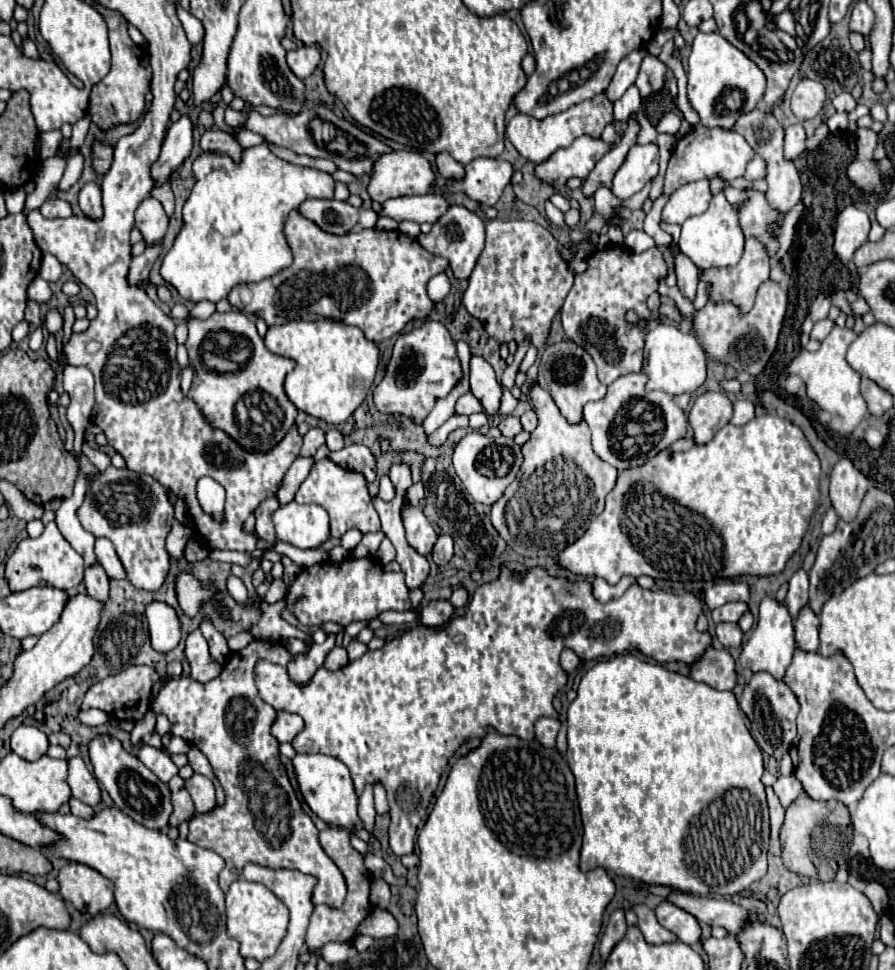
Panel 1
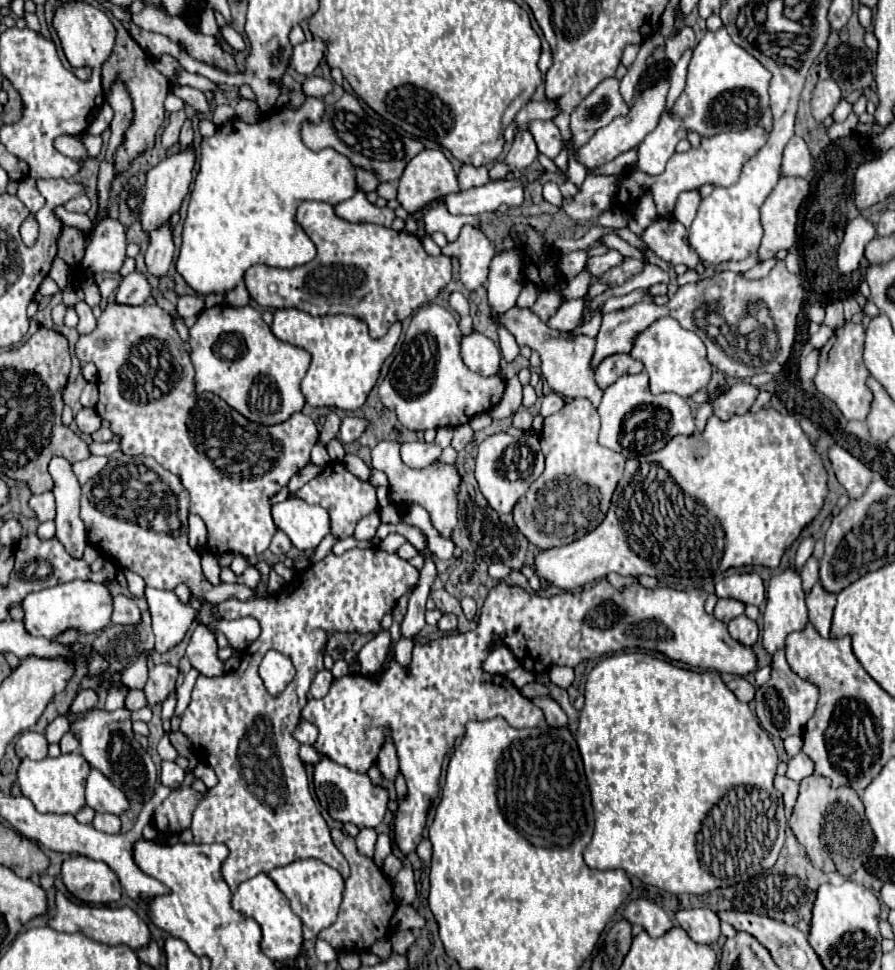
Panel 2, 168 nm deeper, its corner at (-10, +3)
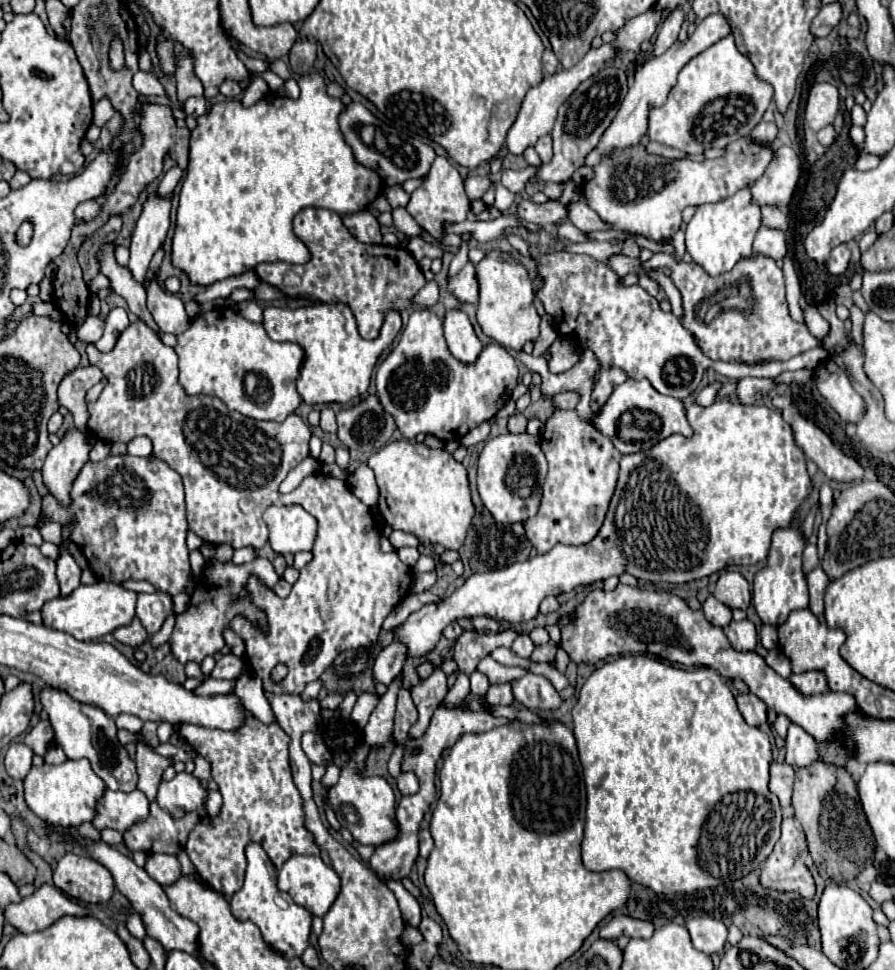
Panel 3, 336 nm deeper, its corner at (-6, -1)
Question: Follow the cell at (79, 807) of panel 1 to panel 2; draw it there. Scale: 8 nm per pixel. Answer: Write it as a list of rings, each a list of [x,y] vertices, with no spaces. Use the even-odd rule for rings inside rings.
[[[97,812],[93,818],[93,828],[101,830],[105,834],[117,834],[121,828],[121,822],[119,822],[119,816],[115,816],[115,814]]]

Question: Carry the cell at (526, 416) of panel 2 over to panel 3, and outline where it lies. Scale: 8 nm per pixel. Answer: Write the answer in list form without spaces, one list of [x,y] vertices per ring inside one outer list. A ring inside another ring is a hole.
[[[513,414],[509,418],[509,432],[511,434],[521,434],[525,432],[525,426],[527,426],[527,418],[523,414]]]

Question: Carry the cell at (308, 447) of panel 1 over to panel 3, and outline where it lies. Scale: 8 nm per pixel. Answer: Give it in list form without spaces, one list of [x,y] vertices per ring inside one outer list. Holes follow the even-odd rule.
[[[331,408],[321,410],[321,430],[323,432],[337,432],[337,422],[335,422],[335,412]]]

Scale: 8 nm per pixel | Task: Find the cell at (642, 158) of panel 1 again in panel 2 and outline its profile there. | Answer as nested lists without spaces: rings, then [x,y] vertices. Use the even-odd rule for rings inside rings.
[[[725,28],[707,32],[693,48],[687,86],[677,98],[673,112],[663,112],[659,126],[639,144],[635,168],[649,176],[663,174],[667,160],[675,154],[677,142],[687,138],[689,130],[695,130],[699,136],[711,136],[727,130],[745,130],[755,126],[769,108],[769,82],[771,72],[747,50],[737,46]]]

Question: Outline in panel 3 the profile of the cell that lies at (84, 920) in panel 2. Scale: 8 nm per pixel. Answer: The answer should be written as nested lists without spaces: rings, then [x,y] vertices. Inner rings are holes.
[[[43,884],[31,896],[25,896],[21,902],[9,904],[3,912],[5,922],[23,934],[45,930],[63,914],[87,916],[91,912],[79,906],[75,900],[69,900],[69,896],[65,896],[59,888],[49,884]]]

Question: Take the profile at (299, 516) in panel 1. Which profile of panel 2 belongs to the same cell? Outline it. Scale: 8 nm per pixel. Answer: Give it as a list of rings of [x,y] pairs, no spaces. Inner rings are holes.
[[[287,498],[285,502],[275,504],[273,520],[301,552],[315,550],[331,532],[327,510],[317,504],[307,504],[301,498]]]

